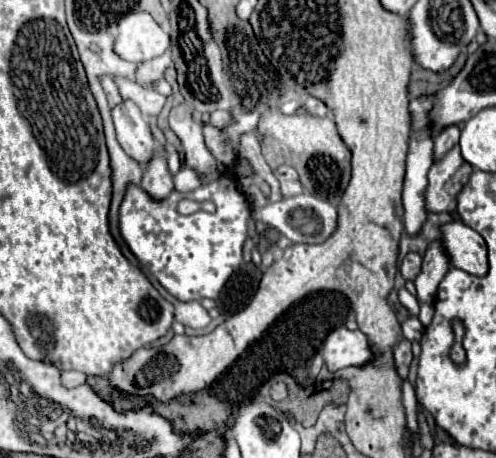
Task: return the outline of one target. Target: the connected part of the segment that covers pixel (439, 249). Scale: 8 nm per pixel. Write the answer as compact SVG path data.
M440 240L430 242L430 246L424 254L422 272L414 280L416 290L418 290L416 298L420 302L434 302L436 290L448 270L450 270L450 262L448 262L448 254L444 254L444 244Z

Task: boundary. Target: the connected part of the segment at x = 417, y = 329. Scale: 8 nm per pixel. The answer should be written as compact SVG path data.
M408 316L406 322L402 324L402 332L408 340L420 340L424 334L424 326L420 324L418 316Z

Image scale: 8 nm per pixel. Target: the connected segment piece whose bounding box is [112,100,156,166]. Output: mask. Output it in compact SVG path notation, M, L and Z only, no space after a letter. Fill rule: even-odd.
M124 100L112 110L112 118L120 146L130 158L136 158L136 162L144 166L144 162L152 158L152 150L156 150L156 144L140 110L134 106L134 102Z

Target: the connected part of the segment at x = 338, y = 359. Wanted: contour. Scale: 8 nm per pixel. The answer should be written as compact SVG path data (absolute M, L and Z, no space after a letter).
M346 326L336 328L321 348L324 364L330 372L348 368L348 366L366 366L372 360L378 358L378 352L374 346L368 342L368 336L364 332L348 330Z

